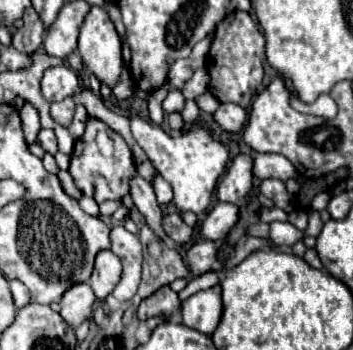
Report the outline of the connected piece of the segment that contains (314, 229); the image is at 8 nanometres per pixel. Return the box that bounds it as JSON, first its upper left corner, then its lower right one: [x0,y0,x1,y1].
[304,210,323,237]

